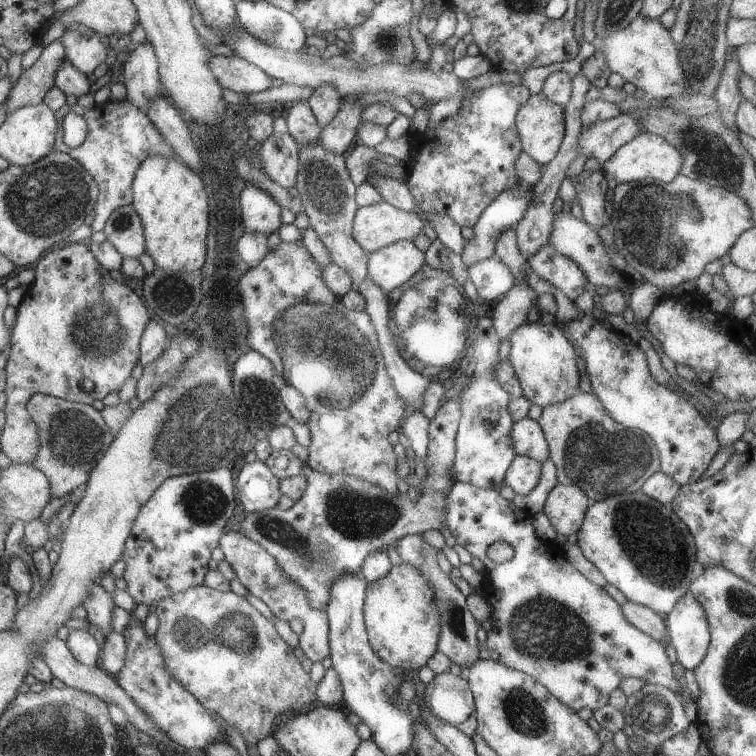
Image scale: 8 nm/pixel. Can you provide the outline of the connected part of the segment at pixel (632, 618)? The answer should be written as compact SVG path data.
M628 600L621 607L624 616L636 628L657 641L667 642L668 632L664 616L654 612L654 609Z

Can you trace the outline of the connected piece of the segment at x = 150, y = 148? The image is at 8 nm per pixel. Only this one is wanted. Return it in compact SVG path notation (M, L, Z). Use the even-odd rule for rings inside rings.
M128 99L120 102L109 100L94 105L94 108L86 108L79 103L73 105L66 103L55 112L55 115L59 124L55 150L69 154L74 160L77 160L99 186L97 203L93 208L95 213L95 219L91 225L93 232L103 230L105 222L115 208L133 203L132 182L135 172L146 157L152 155L176 156L170 143L166 142L148 115L141 108L135 107ZM68 113L83 116L89 128L86 140L76 148L69 147L63 141L63 130L60 128L61 121Z

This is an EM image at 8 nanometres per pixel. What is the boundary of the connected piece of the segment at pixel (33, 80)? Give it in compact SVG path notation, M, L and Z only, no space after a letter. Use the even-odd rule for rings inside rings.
M61 38L43 48L36 63L23 69L16 84L6 100L7 115L16 109L39 105L44 100L44 94L52 88L54 75L61 62L66 59L66 47Z

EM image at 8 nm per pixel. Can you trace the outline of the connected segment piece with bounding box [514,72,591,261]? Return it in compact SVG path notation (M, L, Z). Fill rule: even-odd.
M581 72L571 78L571 83L572 98L570 98L568 104L563 107L565 110L565 137L563 143L561 144L558 154L546 166L544 166L541 177L538 179L538 182L535 182L532 188L533 197L528 208L525 210L525 215L521 218L521 221L514 226L518 248L525 261L528 261L529 257L535 255L546 243L549 242L549 234L554 214L552 211L552 204L556 202L556 198L559 196L559 188L561 187L563 178L566 177L566 170L570 162L579 156L577 153L579 134L583 129L581 112L584 105L588 102L585 98L585 94L588 92L588 88L590 88L591 84L588 78L586 78Z

